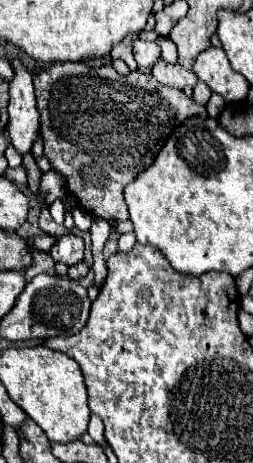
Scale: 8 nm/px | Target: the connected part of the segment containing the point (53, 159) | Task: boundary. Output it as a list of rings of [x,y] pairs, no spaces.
[[[85,62],[35,66],[33,84],[45,140],[43,154],[65,178],[79,206],[111,222],[129,220],[123,188],[149,168],[177,122],[193,114],[207,116],[205,106],[187,98],[183,90],[165,86],[143,70],[121,76],[111,64],[99,68]]]

